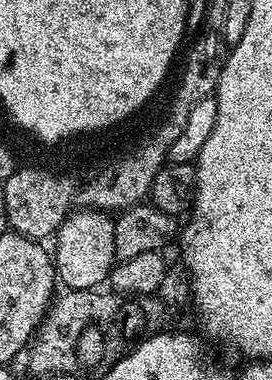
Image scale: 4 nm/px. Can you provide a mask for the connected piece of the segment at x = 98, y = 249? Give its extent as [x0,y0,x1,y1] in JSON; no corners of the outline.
[53,208,115,289]

